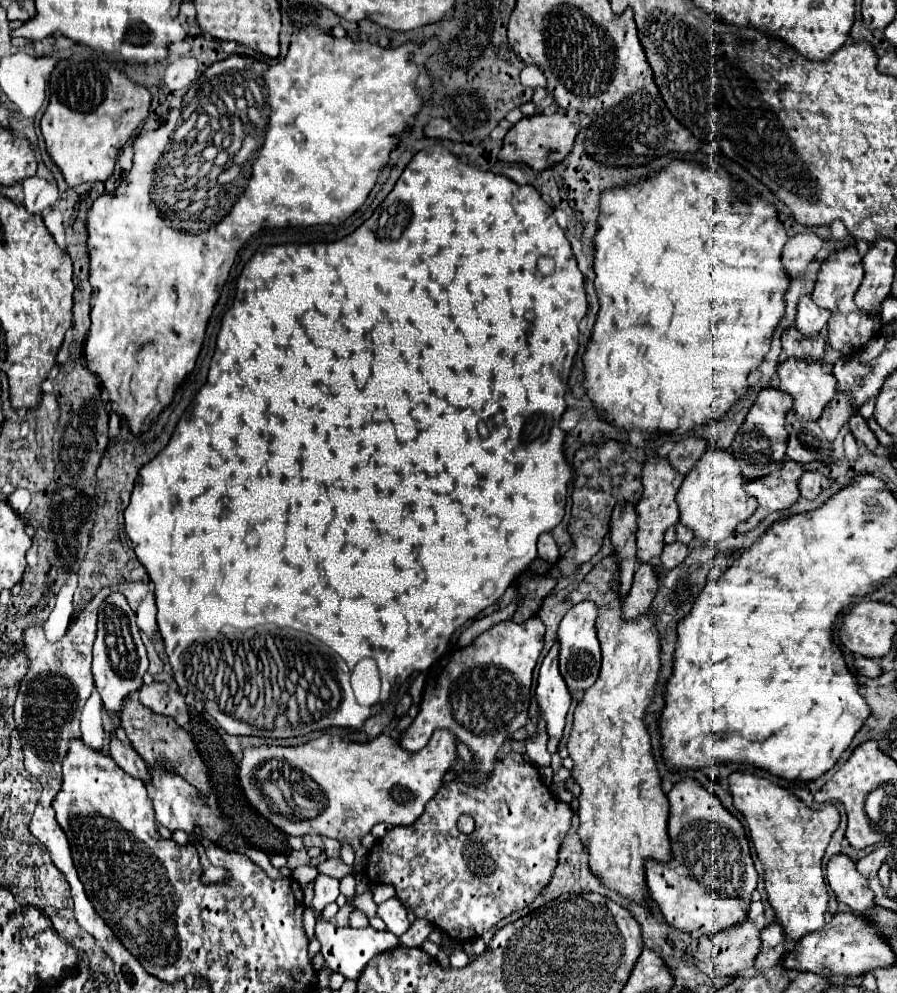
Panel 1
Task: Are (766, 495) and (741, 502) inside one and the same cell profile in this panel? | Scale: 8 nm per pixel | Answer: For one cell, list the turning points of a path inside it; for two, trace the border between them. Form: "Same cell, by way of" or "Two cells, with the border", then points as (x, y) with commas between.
Two cells, with the border (736, 533), (736, 528), (752, 517), (758, 505), (757, 500), (745, 491), (746, 481)

